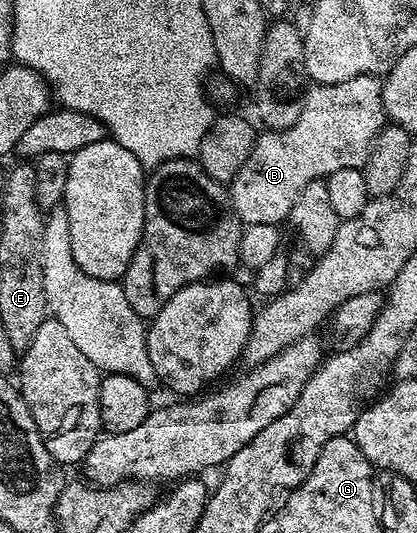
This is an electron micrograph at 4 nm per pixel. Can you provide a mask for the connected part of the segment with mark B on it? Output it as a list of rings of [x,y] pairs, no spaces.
[[[359,76],[337,84],[312,84],[304,92],[302,114],[294,126],[283,132],[264,130],[257,135],[250,158],[242,162],[242,170],[227,185],[228,198],[241,225],[283,225],[291,217],[294,202],[302,194],[302,186],[327,178],[334,170],[363,169],[370,146],[386,123],[383,108],[383,86],[380,76]]]

